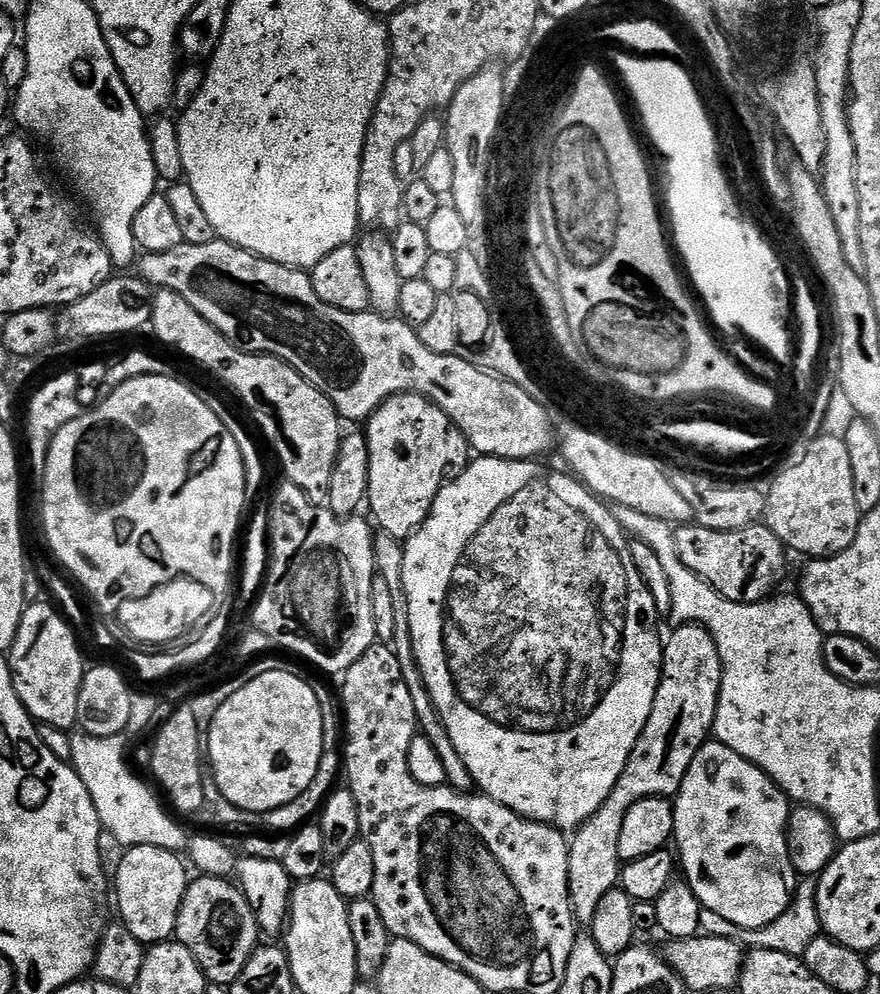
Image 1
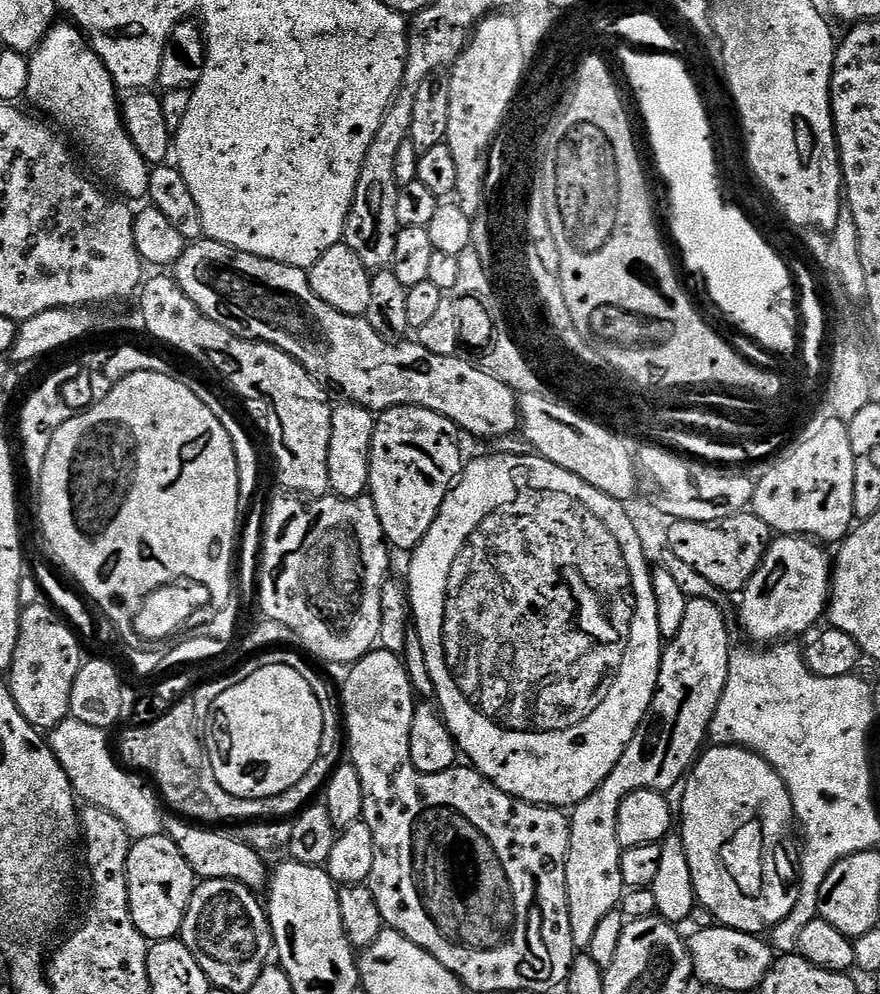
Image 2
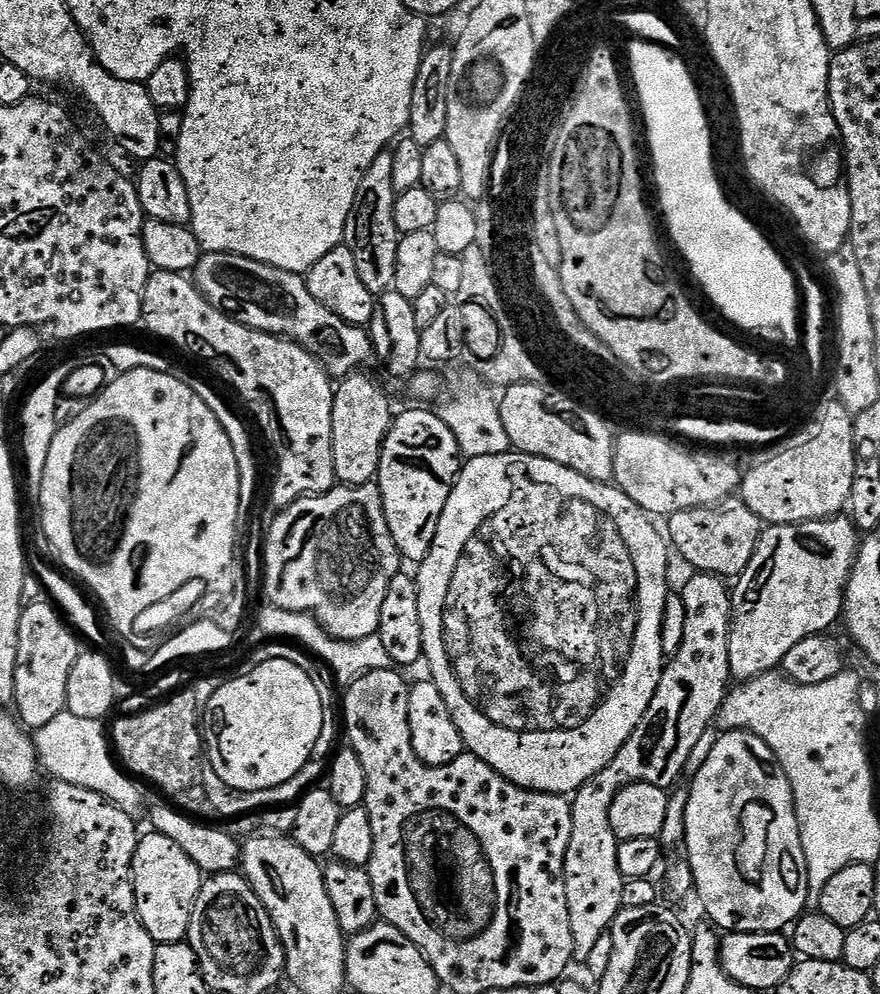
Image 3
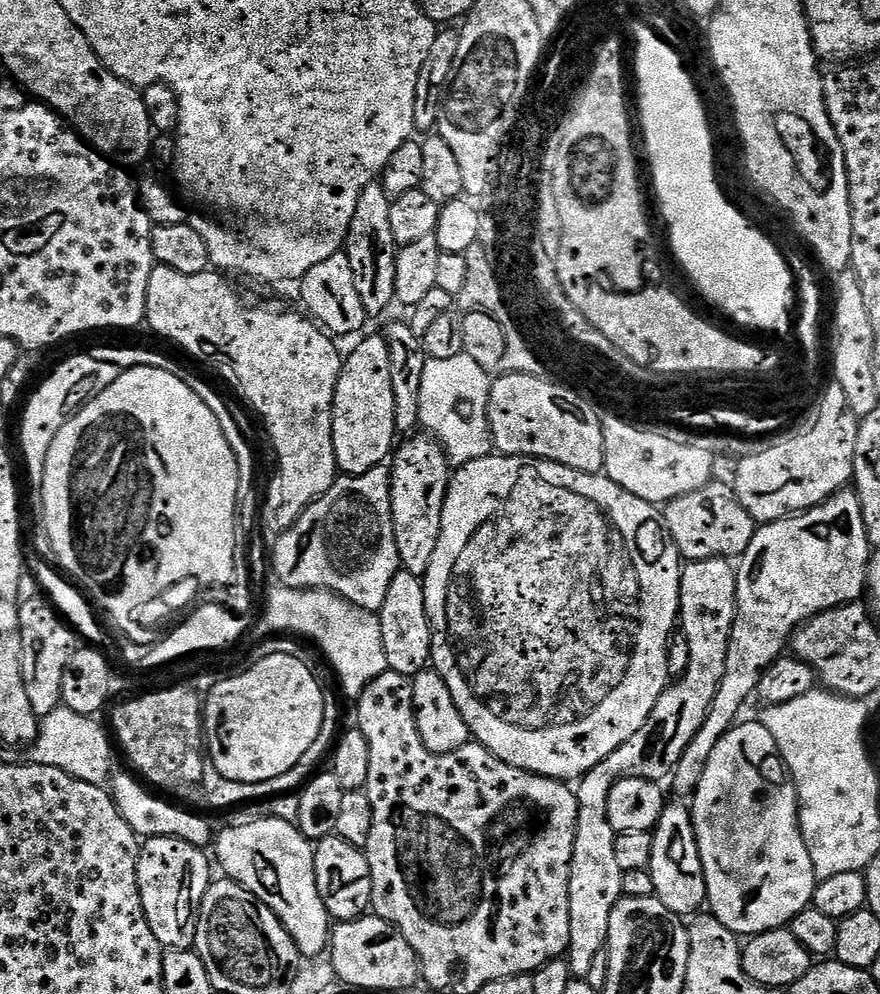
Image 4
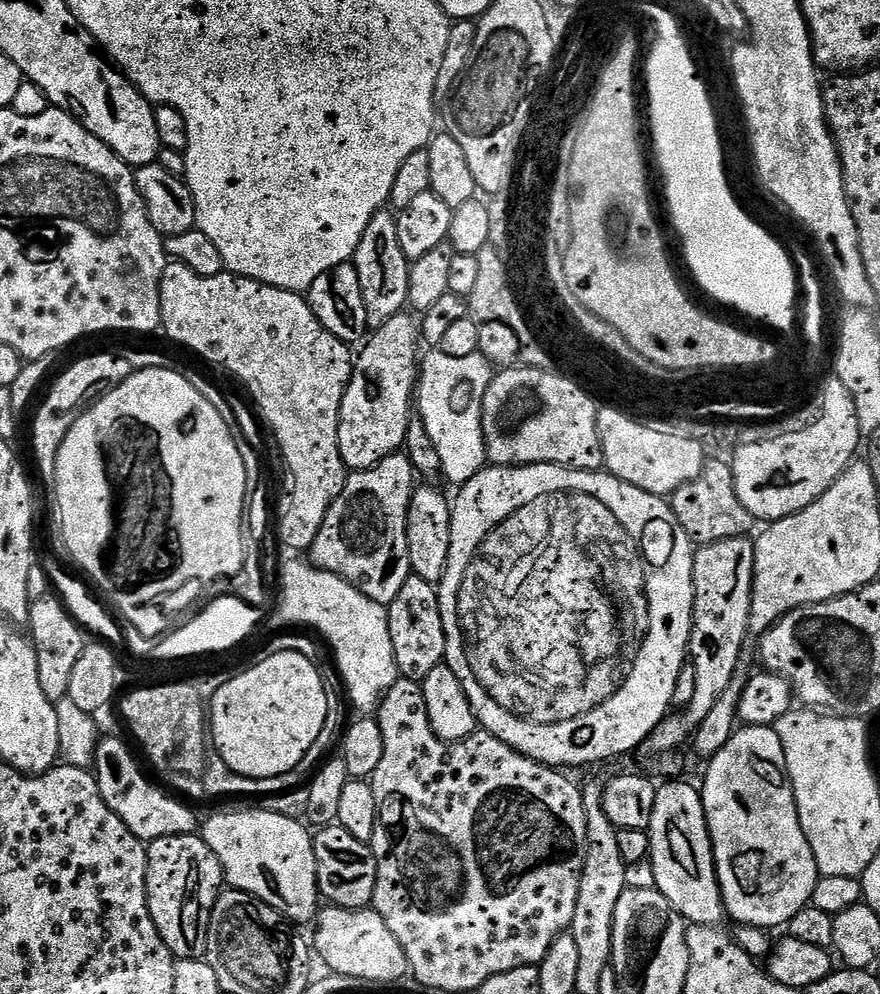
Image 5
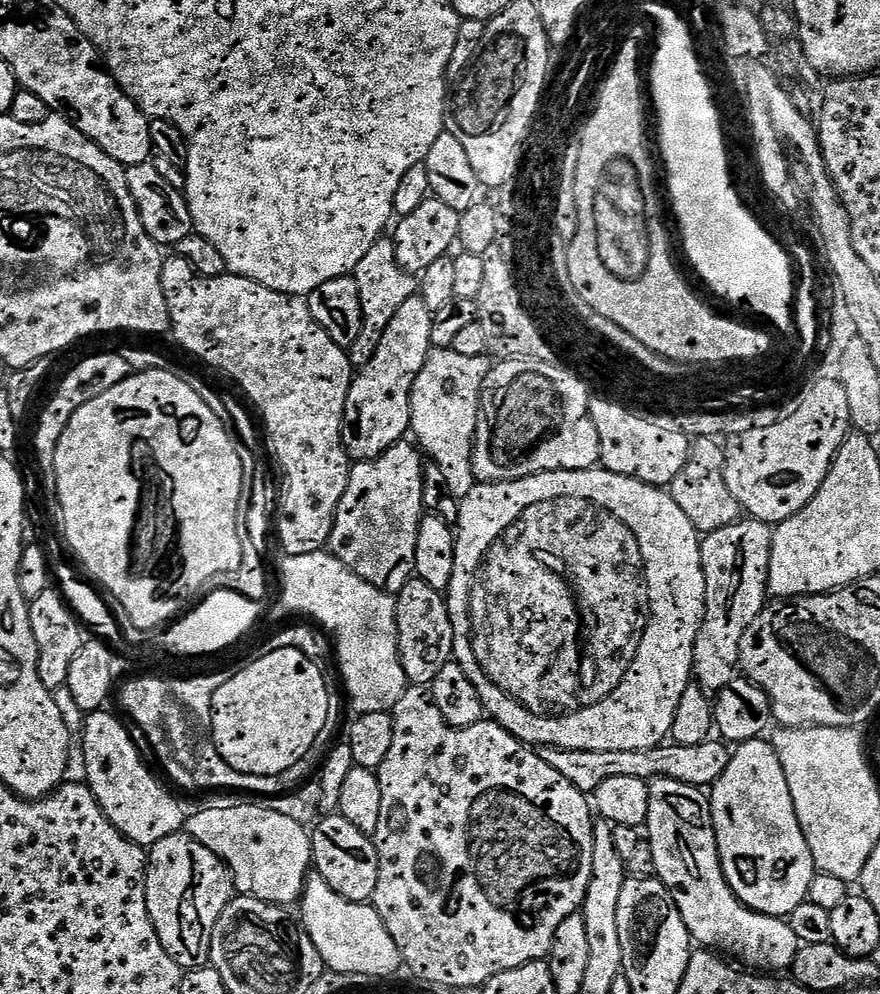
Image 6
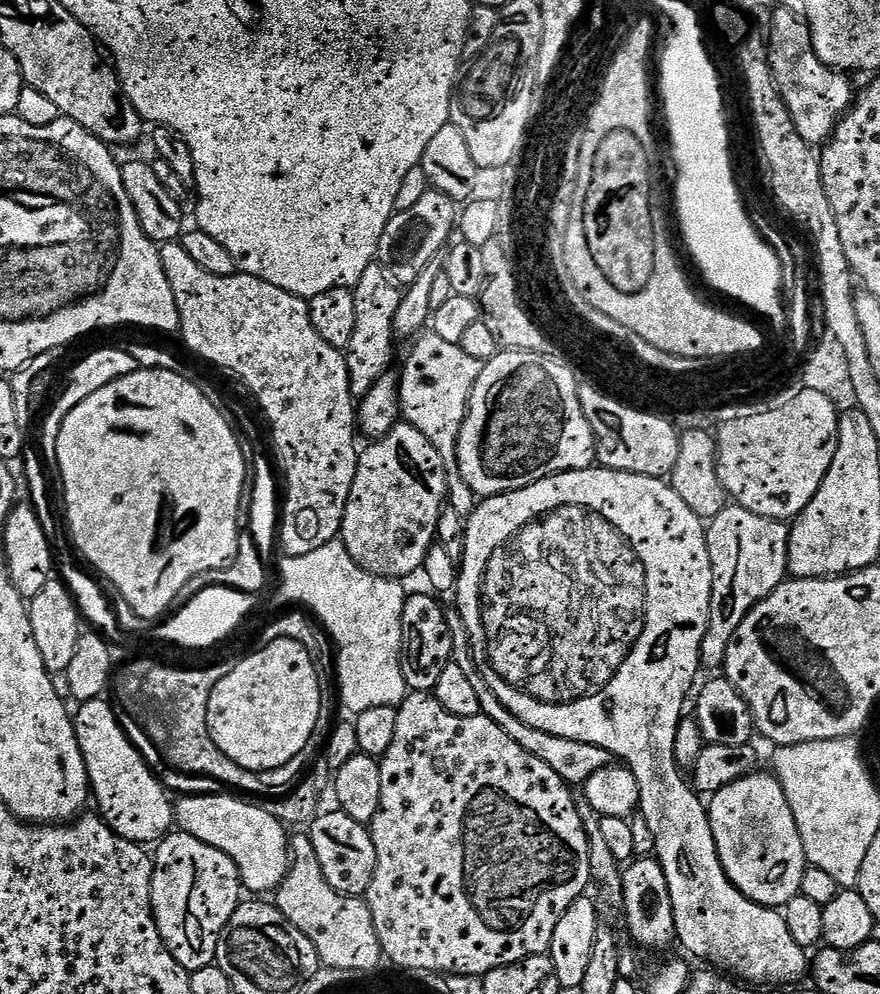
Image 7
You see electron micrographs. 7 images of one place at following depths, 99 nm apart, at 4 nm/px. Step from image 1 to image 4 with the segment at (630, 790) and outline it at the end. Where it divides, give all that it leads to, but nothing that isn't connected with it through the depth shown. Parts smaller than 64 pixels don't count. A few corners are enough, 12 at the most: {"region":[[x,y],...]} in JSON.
{"region":[[736,568],[681,574],[686,672],[646,726],[575,785],[573,977],[591,977],[624,896],[608,799],[664,782],[706,722],[726,670]]}

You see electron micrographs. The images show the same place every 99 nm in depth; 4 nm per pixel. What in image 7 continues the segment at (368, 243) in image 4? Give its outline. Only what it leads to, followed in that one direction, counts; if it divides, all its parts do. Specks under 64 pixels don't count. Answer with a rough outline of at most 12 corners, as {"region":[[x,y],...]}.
{"region":[[379,263],[354,289],[350,390],[389,375],[401,289]]}

